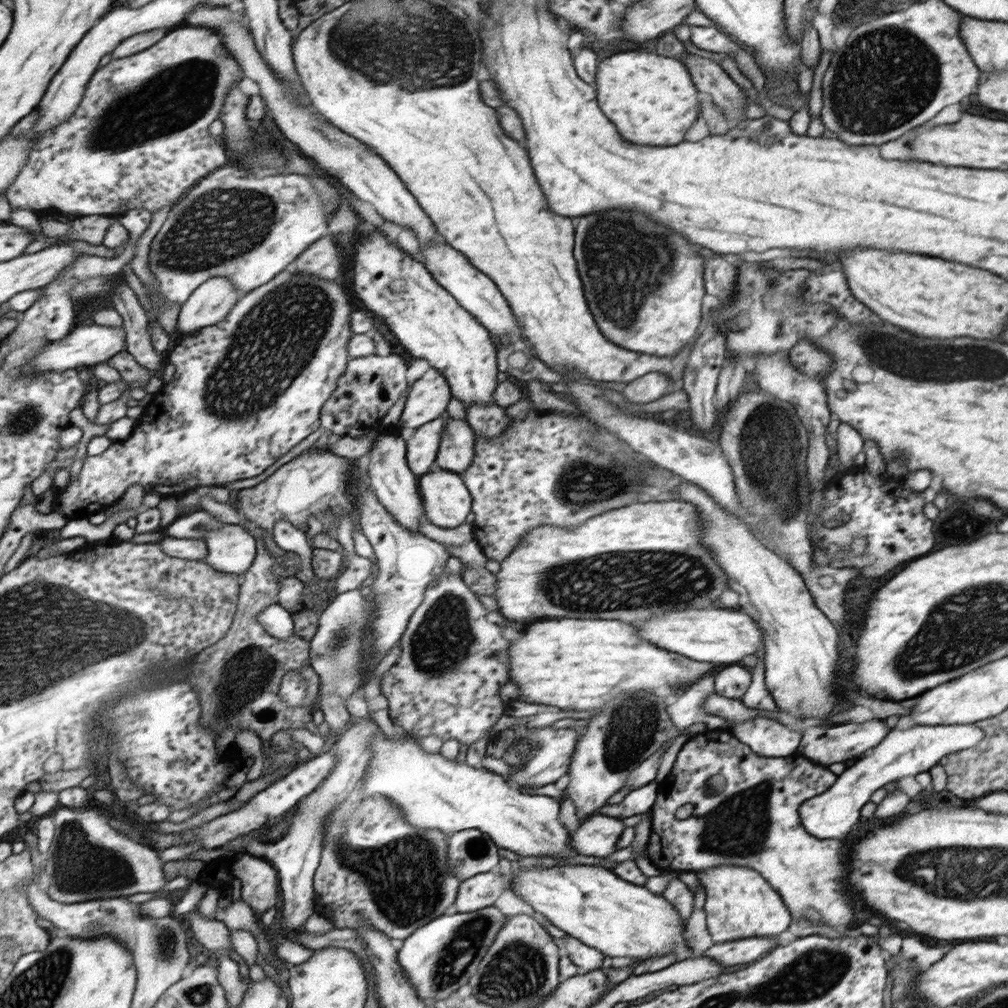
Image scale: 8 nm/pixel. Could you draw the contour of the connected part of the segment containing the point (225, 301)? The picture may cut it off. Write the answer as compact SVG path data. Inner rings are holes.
M216 276L204 282L182 306L178 330L184 336L220 324L244 295L226 276Z

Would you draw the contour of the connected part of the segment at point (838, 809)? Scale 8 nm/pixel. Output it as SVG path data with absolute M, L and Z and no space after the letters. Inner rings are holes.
M949 724L949 726L915 726L909 730L891 730L881 742L867 750L853 765L845 768L835 785L816 797L808 798L799 806L803 829L815 838L843 838L851 826L861 820L859 809L874 790L901 777L913 776L931 768L938 760L951 752L975 746L983 738L983 732L973 724Z

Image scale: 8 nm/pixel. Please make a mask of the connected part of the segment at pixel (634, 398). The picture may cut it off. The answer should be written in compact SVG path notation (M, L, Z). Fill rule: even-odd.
M645 374L645 378L637 378L637 382L629 382L621 394L629 404L645 404L653 402L675 388L675 382L667 380L663 374Z

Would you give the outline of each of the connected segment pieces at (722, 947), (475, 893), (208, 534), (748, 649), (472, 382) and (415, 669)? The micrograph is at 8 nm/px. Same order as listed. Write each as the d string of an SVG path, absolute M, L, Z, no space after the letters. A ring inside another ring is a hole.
M777 936L737 939L715 943L703 951L703 956L717 961L719 966L725 968L739 968L755 960L763 952L769 952L768 950L775 949L778 944L779 938Z
M496 870L462 880L454 905L457 913L468 913L491 906L507 888L505 878Z
M205 510L193 512L189 516L175 520L167 528L166 534L173 538L204 538L209 549L209 555L205 557L204 561L221 572L236 574L238 577L243 577L252 568L257 560L257 554L259 554L259 541L249 532L249 528L245 528L241 524L225 524L217 516L213 516Z
M685 610L685 612L669 612L661 618L651 618L649 622L641 620L641 634L649 638L649 642L657 642L657 646L665 646L665 650L681 654L685 658L693 658L697 662L713 662L713 664L737 664L741 658L756 654L763 649L763 632L753 624L754 620L747 614L739 614L735 610Z
M374 226L357 228L359 238L355 242L353 254L353 292L363 302L367 310L371 310L375 316L383 318L383 322L389 326L391 334L399 340L399 344L409 352L413 358L427 360L430 368L440 371L447 379L451 388L451 398L456 398L464 406L468 404L494 404L493 392L497 384L497 368L495 368L495 348L491 344L488 330L473 318L469 311L465 310L445 291L443 287L432 277L431 272L423 262L412 259L403 253L398 247L394 247L381 231ZM395 280L403 280L403 286L399 292L391 292L389 285Z
M434 578L430 582L424 600L412 614L408 629L397 643L399 656L389 668L389 674L383 676L385 682L381 682L390 721L401 733L412 735L417 741L429 736L436 736L442 742L454 738L459 745L473 744L485 736L503 714L505 704L499 698L499 688L509 680L507 640L497 632L497 624L485 620L485 610L479 600L469 594L461 578Z

